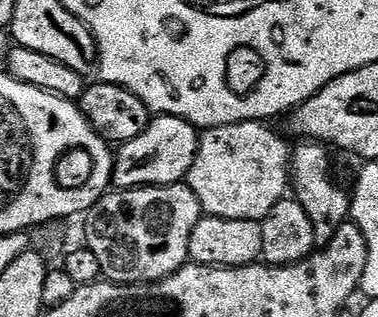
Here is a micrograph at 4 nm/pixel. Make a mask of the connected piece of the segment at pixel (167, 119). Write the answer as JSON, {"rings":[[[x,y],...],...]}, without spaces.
{"rings":[[[176,115],[152,118],[137,137],[118,148],[115,159],[114,186],[119,189],[133,187],[164,187],[170,183],[184,182],[197,157],[200,132],[192,123],[186,123]]]}

